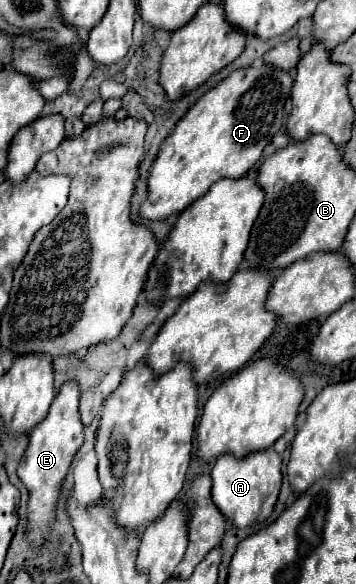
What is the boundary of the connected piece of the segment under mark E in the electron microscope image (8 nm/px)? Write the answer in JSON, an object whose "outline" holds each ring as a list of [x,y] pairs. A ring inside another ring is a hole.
{"outline":[[[70,379],[62,385],[58,395],[54,397],[50,411],[44,421],[40,421],[30,433],[28,433],[28,449],[18,465],[18,477],[30,491],[30,501],[28,501],[28,539],[34,547],[40,547],[44,537],[48,535],[48,525],[54,521],[54,505],[58,501],[58,491],[60,485],[68,473],[70,461],[78,447],[84,441],[84,425],[80,421],[78,413],[78,399],[80,399],[80,389],[78,381]]]}

